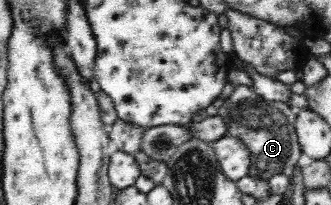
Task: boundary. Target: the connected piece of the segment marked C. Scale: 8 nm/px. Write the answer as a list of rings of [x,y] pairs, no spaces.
[[[238,85],[233,89],[225,103],[217,109],[216,115],[226,125],[225,135],[240,139],[247,148],[250,157],[247,176],[266,181],[281,172],[288,175],[293,171],[293,165],[297,164],[302,154],[294,126],[300,110],[299,107],[291,107],[286,103],[263,99],[249,85]]]

